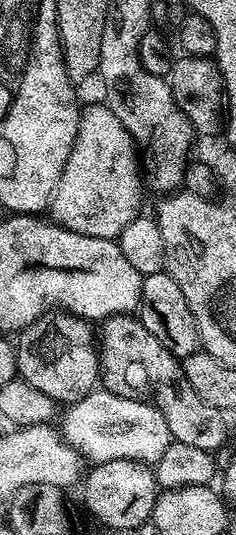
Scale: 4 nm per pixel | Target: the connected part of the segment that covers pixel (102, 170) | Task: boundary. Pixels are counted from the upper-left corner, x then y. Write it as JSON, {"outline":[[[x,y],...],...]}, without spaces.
{"outline":[[[101,103],[102,105],[90,105],[81,110],[78,119],[78,130],[76,131],[76,139],[72,143],[72,155],[68,155],[68,163],[64,163],[64,171],[60,175],[60,183],[56,187],[56,191],[52,195],[50,204],[48,206],[48,213],[57,224],[63,225],[65,229],[76,231],[80,235],[88,235],[89,237],[109,237],[117,239],[124,231],[124,227],[128,227],[128,223],[132,223],[132,219],[139,216],[142,205],[142,189],[144,190],[144,173],[140,168],[140,150],[135,142],[134,136],[131,135],[124,127],[124,123],[116,117],[110,110],[109,104]]]}

